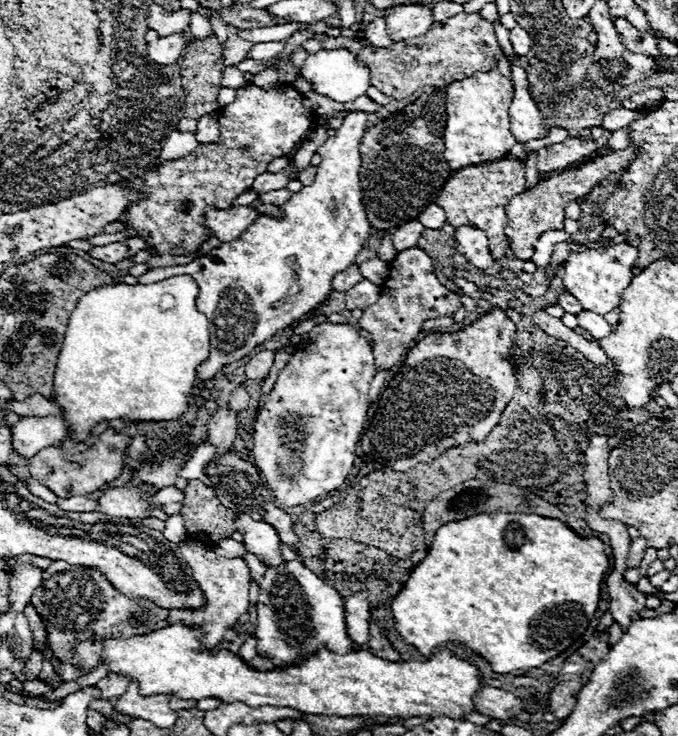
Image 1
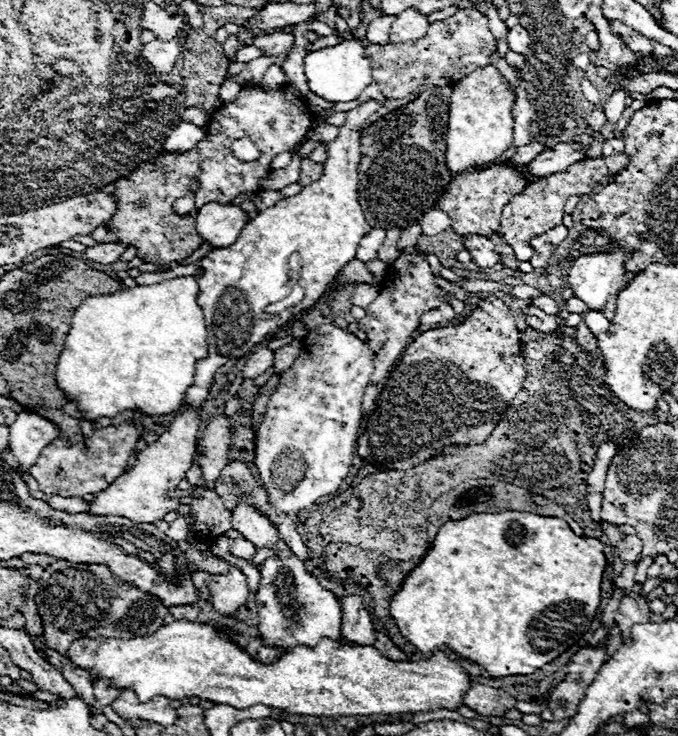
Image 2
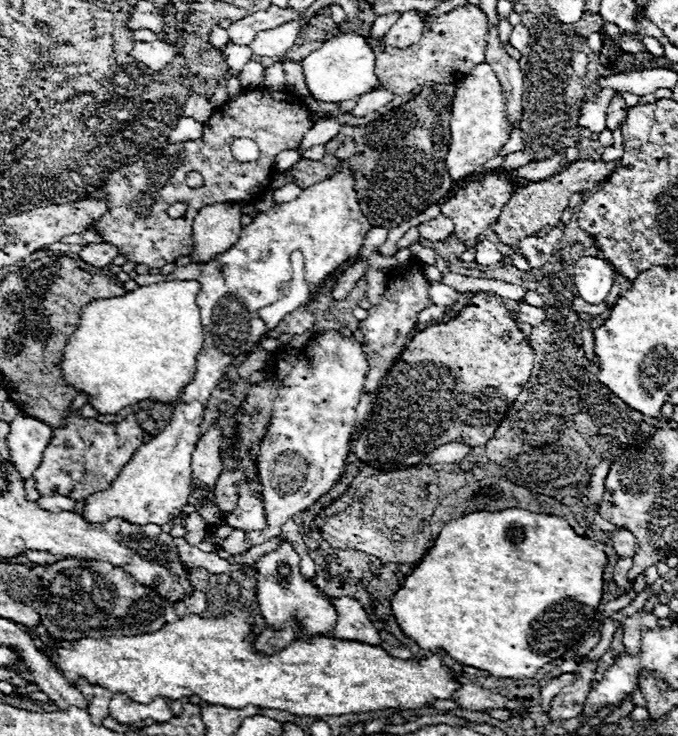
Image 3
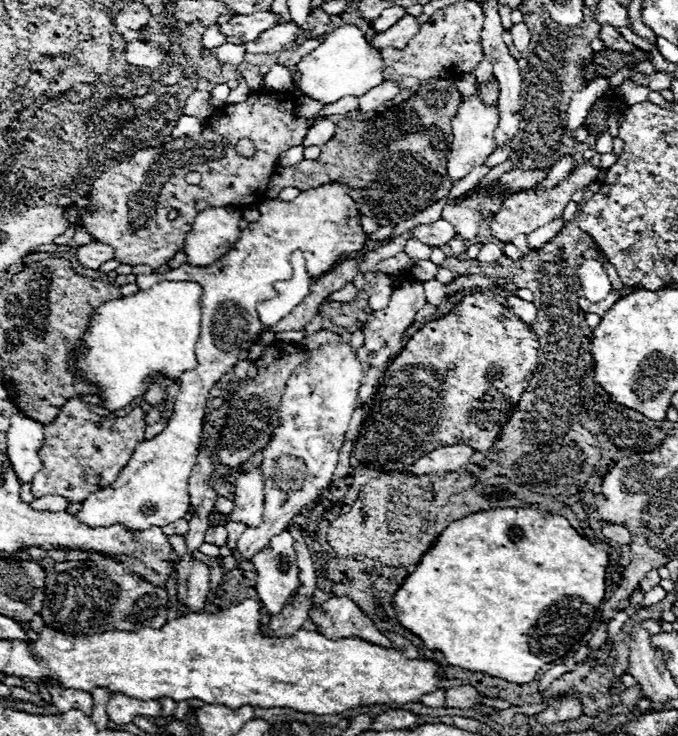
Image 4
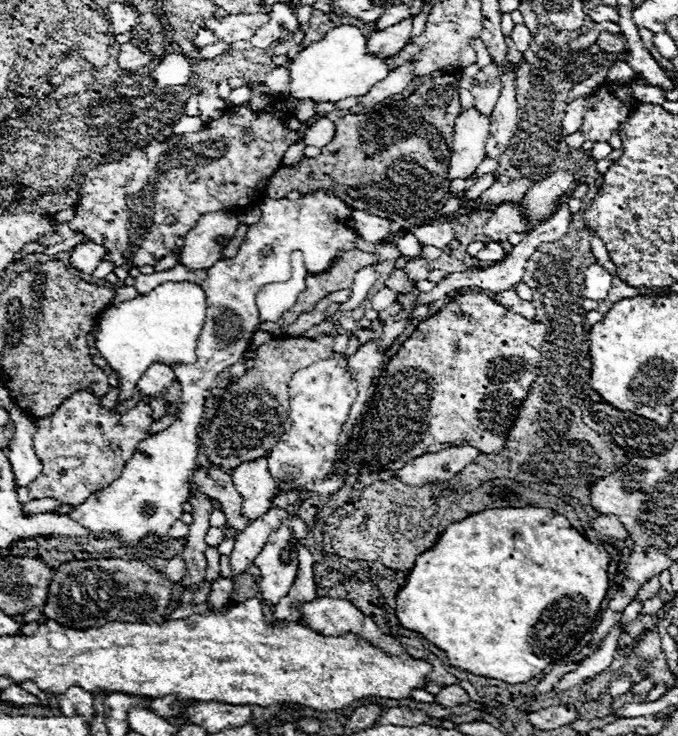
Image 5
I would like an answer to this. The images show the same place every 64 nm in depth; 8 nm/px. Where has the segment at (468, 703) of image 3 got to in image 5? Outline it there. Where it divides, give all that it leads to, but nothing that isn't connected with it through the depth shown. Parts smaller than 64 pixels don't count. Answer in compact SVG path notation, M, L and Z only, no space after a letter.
M446 686L442 688L438 694L436 694L436 702L446 706L446 708L452 708L452 706L462 706L462 704L468 704L470 702L470 696L464 688L460 686Z

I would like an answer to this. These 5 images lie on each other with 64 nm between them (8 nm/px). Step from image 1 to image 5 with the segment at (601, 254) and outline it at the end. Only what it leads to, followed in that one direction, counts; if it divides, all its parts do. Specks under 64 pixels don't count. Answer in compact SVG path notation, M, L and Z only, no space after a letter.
M596 262L588 264L584 270L584 288L586 288L586 298L602 300L608 296L608 290L612 288L612 276Z

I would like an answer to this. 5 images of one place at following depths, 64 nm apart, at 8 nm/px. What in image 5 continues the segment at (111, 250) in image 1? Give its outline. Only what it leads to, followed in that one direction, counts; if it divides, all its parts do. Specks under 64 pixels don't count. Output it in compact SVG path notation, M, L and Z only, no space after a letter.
M86 242L86 244L78 244L72 250L70 262L74 268L92 274L96 270L96 266L104 260L106 256L106 248L102 244L94 244L94 242Z

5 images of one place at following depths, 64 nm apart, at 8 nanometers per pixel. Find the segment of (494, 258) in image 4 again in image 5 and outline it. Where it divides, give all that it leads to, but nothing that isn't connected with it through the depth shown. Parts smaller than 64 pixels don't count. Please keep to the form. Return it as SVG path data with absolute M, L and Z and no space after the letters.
M488 242L476 256L478 260L486 260L486 262L500 262L506 258L504 248L498 242Z

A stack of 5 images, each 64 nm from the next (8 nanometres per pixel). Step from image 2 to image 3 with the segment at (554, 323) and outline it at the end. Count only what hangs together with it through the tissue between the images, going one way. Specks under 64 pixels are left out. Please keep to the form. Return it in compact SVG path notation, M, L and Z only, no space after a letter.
M520 302L520 308L518 308L518 320L520 322L526 322L530 326L538 326L542 322L546 322L546 312L542 308L536 308L536 306L530 306L526 302Z

